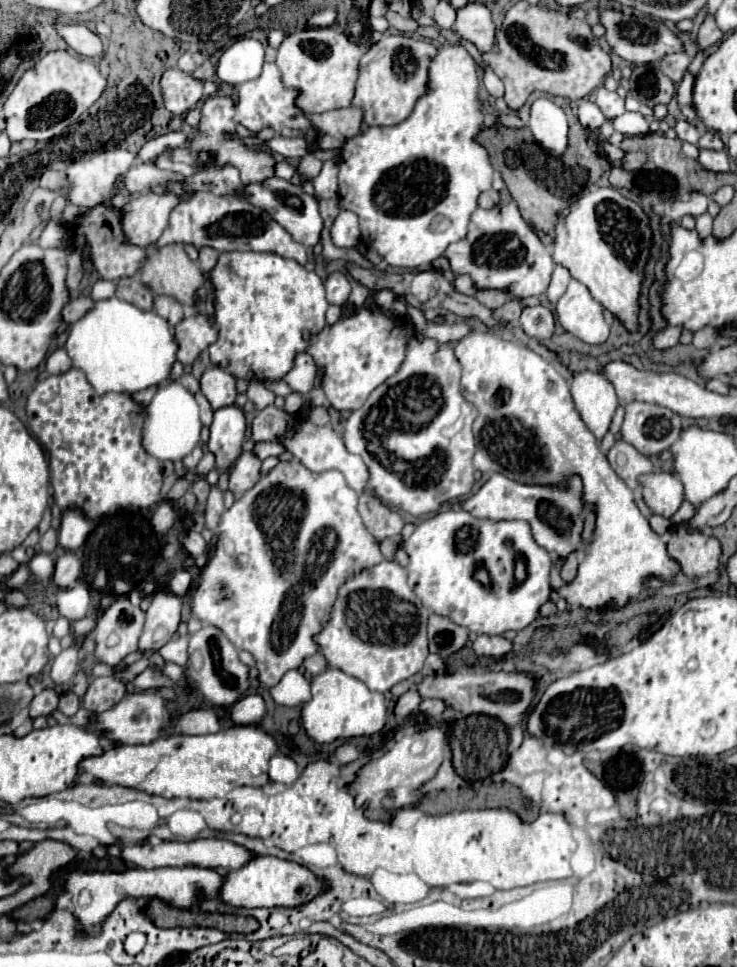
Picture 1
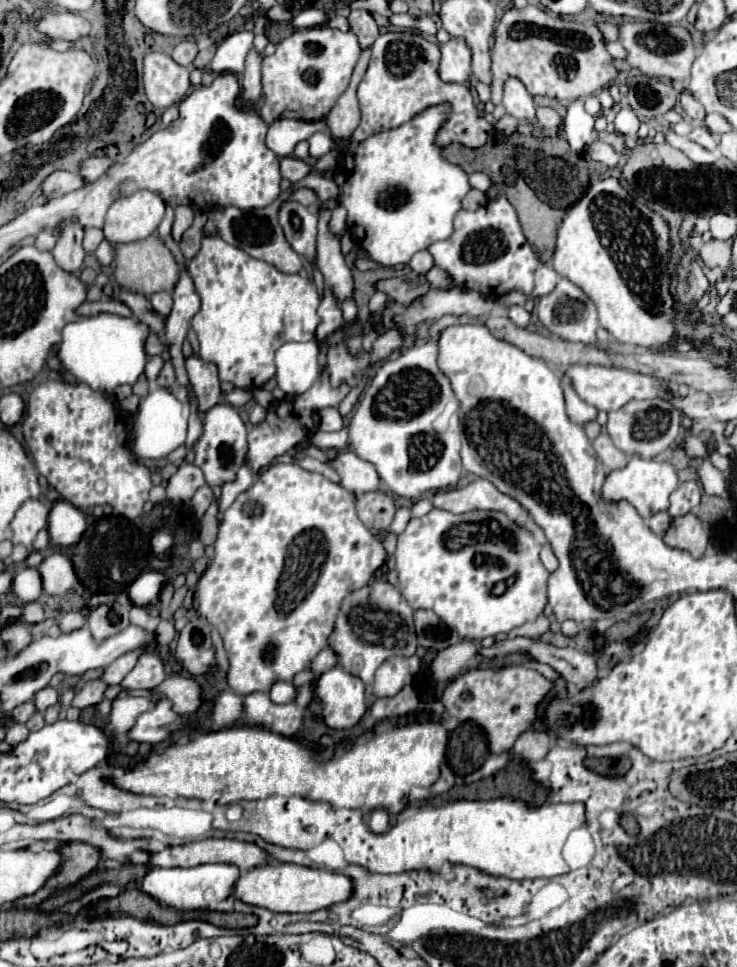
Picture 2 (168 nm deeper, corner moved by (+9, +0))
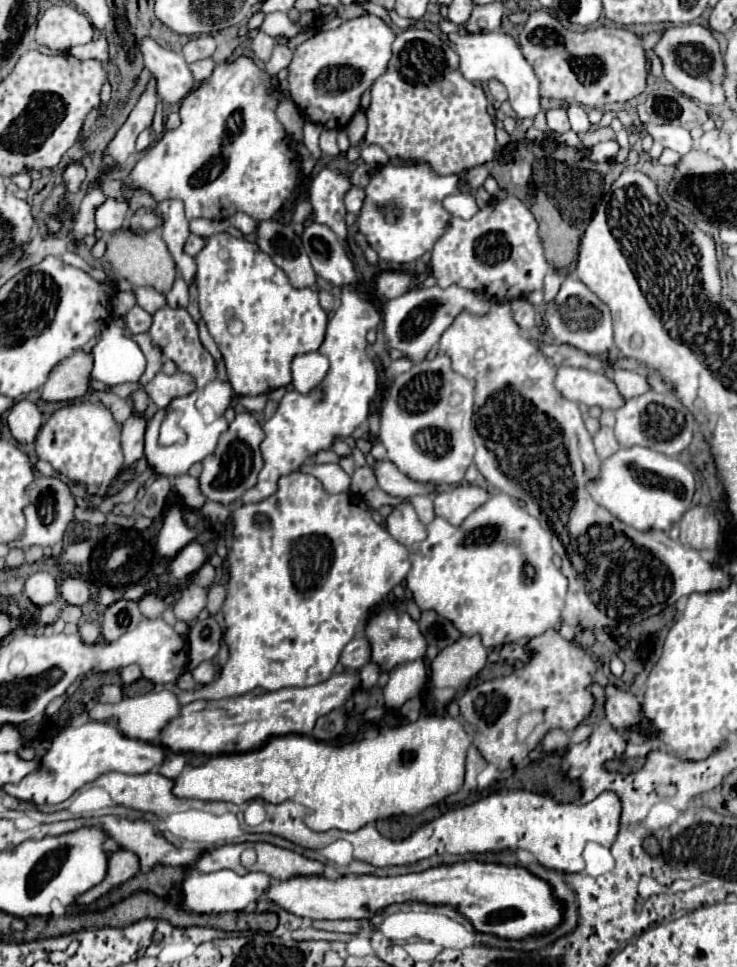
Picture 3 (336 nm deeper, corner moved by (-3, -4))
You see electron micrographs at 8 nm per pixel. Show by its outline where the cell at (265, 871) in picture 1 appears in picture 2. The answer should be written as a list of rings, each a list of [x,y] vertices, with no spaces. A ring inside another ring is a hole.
[[[272,862],[242,872],[232,892],[234,898],[272,912],[314,912],[328,908],[336,902],[344,902],[350,898],[350,894],[352,894],[352,882],[344,874],[286,862]]]

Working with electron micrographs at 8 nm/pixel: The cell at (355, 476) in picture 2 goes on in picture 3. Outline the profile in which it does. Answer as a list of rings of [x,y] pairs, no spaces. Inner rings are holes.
[[[390,460],[376,462],[374,472],[376,472],[376,478],[378,478],[378,486],[390,496],[398,496],[398,498],[410,498],[410,496],[416,496],[416,494],[426,496],[426,494],[434,492],[434,488],[436,488],[434,482],[424,484],[424,482],[416,482],[416,480],[408,478]]]

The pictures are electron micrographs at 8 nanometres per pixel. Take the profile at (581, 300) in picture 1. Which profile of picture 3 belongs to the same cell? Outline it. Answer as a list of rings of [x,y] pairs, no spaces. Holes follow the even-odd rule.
[[[568,276],[562,282],[556,298],[546,304],[544,320],[556,342],[570,344],[570,346],[586,352],[588,356],[602,356],[614,344],[608,306],[588,286],[584,286],[576,276]]]

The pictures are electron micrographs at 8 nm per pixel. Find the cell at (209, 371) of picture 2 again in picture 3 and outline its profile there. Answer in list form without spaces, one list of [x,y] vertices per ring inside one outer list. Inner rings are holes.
[[[162,308],[162,310],[158,310],[154,314],[154,324],[152,324],[148,334],[150,334],[154,346],[158,346],[162,350],[162,354],[166,358],[170,358],[180,372],[194,376],[198,388],[204,388],[210,380],[216,378],[214,358],[202,346],[202,342],[198,338],[198,326],[192,320],[192,316],[186,312],[186,308]]]

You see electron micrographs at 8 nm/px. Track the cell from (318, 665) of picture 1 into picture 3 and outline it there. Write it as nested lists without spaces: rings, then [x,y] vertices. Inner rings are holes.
[[[356,636],[340,654],[340,662],[348,670],[360,670],[370,660],[370,642],[364,636]]]

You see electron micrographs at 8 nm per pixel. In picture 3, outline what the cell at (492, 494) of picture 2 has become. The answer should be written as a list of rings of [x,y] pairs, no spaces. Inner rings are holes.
[[[456,486],[434,496],[436,516],[446,518],[450,524],[460,526],[474,510],[478,510],[488,500],[488,492],[478,486]]]

